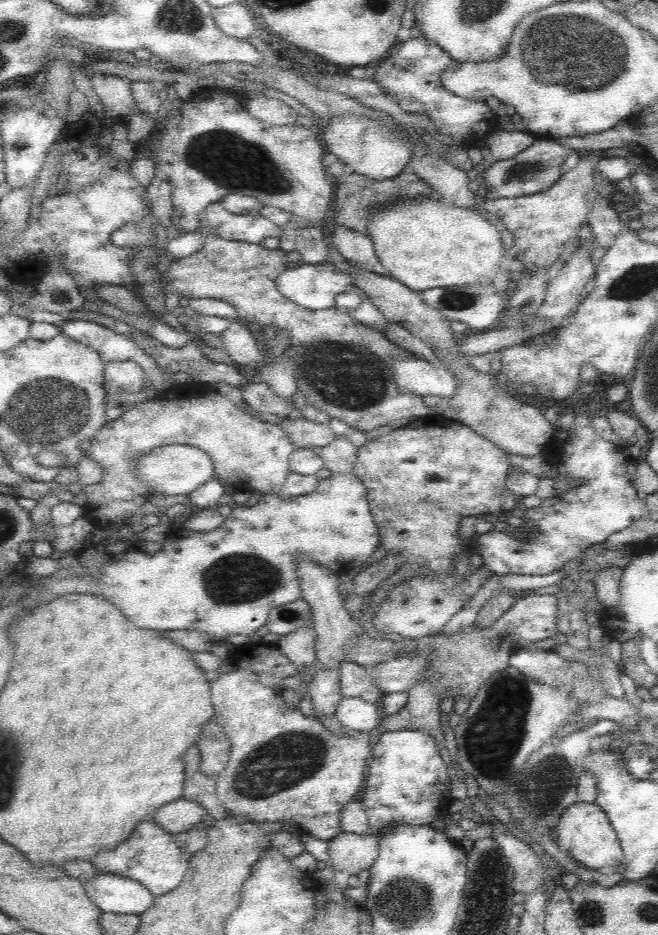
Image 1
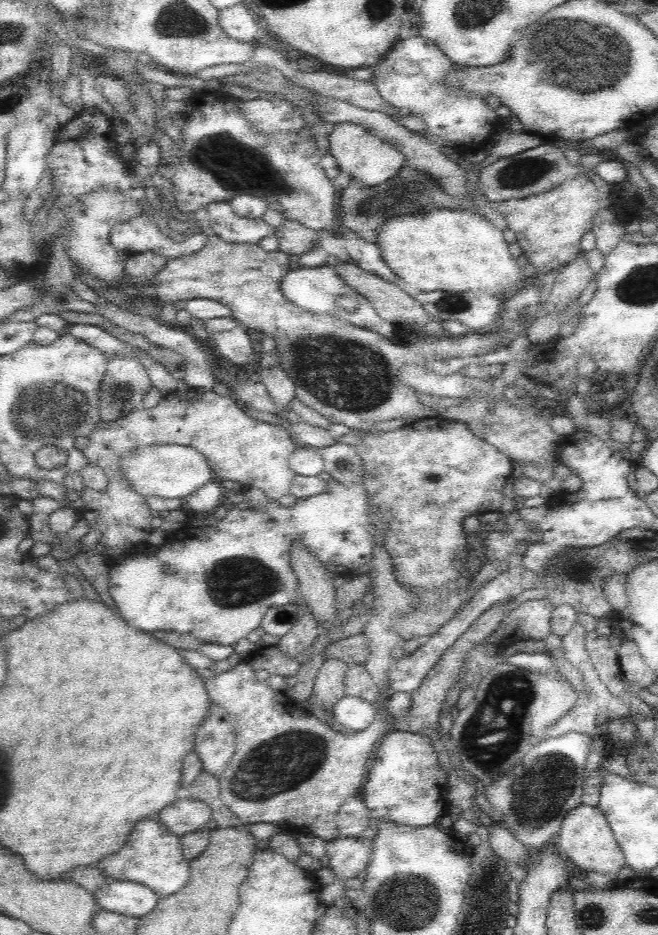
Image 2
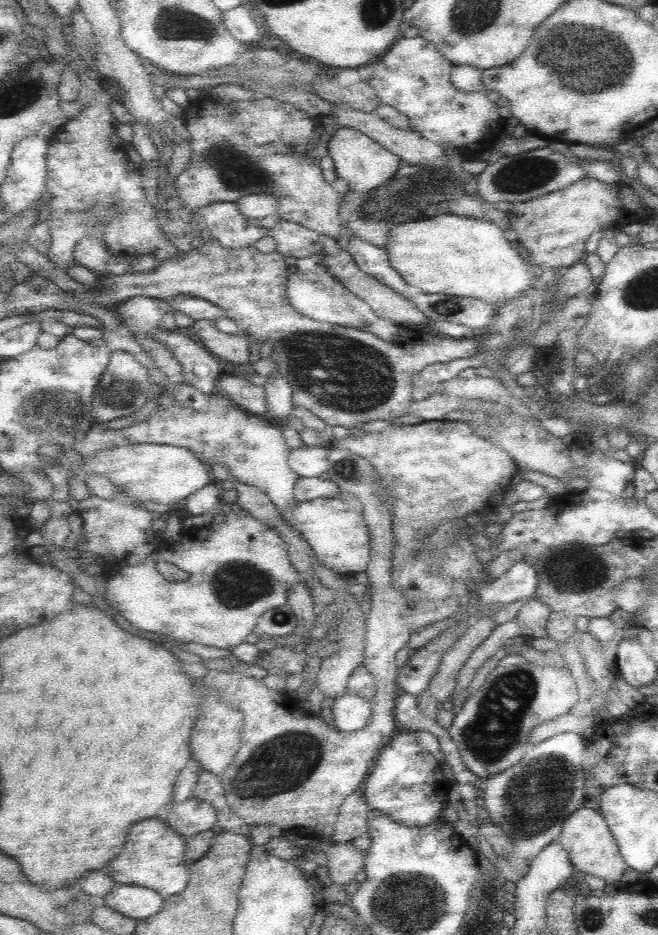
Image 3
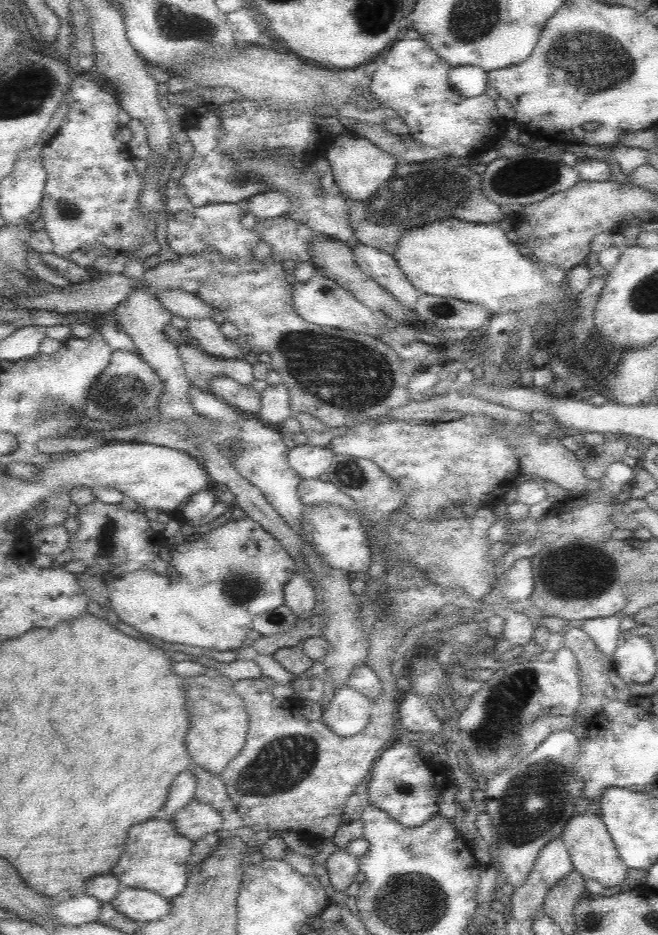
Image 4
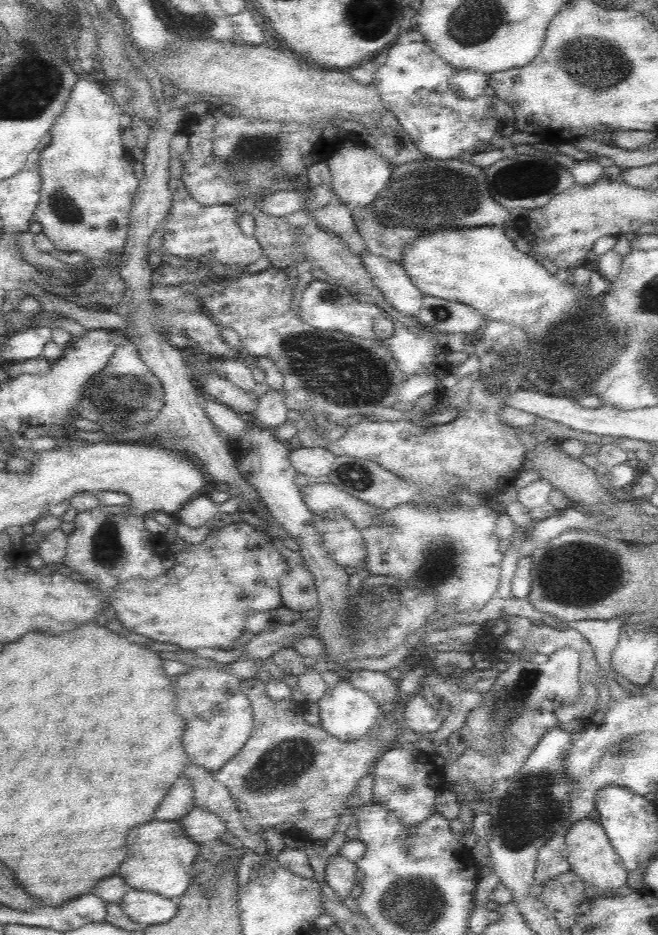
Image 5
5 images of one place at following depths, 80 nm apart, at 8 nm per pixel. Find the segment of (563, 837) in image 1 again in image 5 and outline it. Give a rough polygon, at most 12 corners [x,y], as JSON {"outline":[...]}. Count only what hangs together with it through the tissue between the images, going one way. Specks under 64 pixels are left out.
{"outline":[[599,821],[565,836],[570,870],[598,894],[624,892],[628,869]]}

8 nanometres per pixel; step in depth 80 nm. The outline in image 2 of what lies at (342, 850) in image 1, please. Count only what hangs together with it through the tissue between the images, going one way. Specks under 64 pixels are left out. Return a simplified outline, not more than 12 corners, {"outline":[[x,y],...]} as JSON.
{"outline":[[372,838],[326,841],[336,879],[358,877],[372,858]]}

